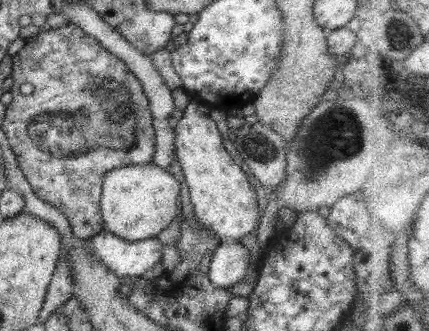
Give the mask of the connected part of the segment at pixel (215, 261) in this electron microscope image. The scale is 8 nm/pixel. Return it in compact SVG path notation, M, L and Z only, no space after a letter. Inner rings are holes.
M222 242L213 252L209 280L216 288L228 291L243 280L249 264L249 250L241 242Z

